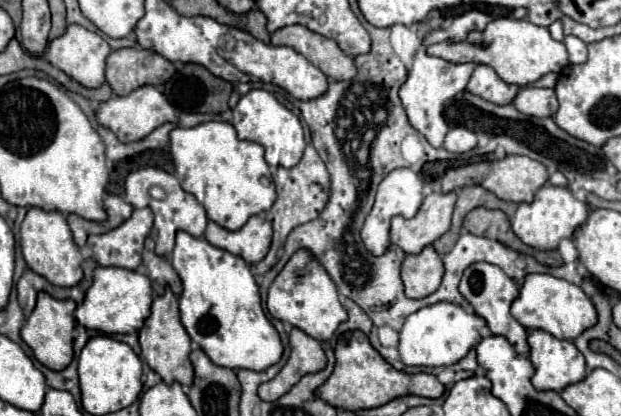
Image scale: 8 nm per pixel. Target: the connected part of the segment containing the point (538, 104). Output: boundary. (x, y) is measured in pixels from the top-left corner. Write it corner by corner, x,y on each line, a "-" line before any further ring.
524,87
514,103
520,113
526,113
530,117
554,117
558,111
558,99
554,89
538,89
538,87

